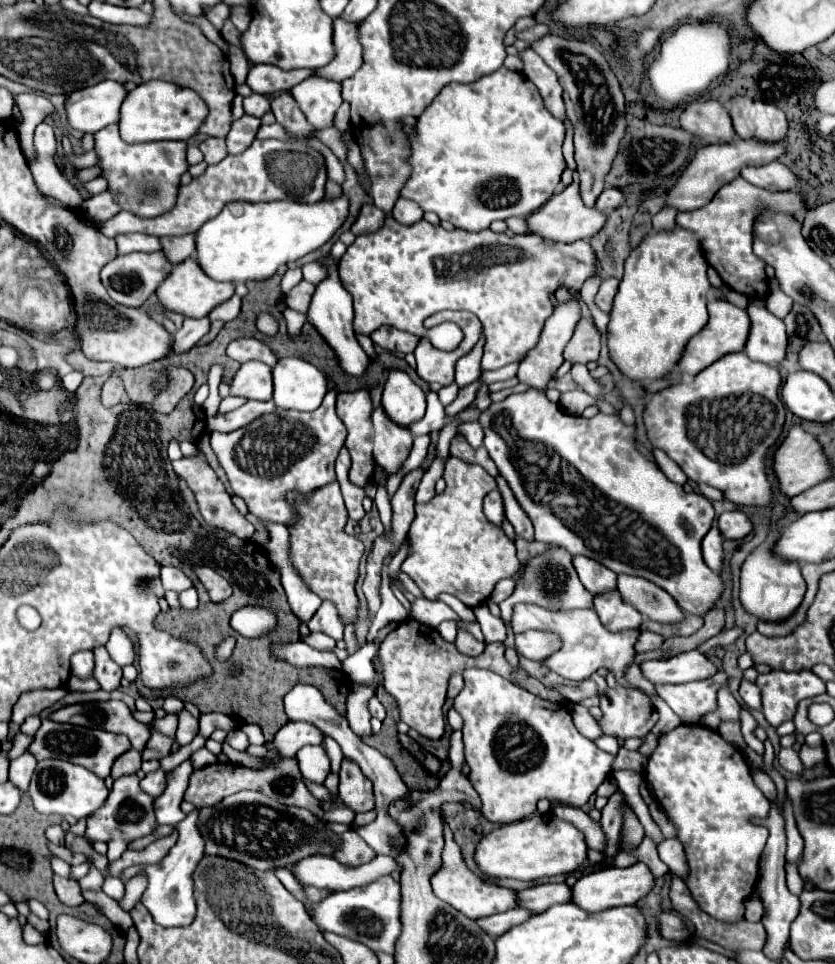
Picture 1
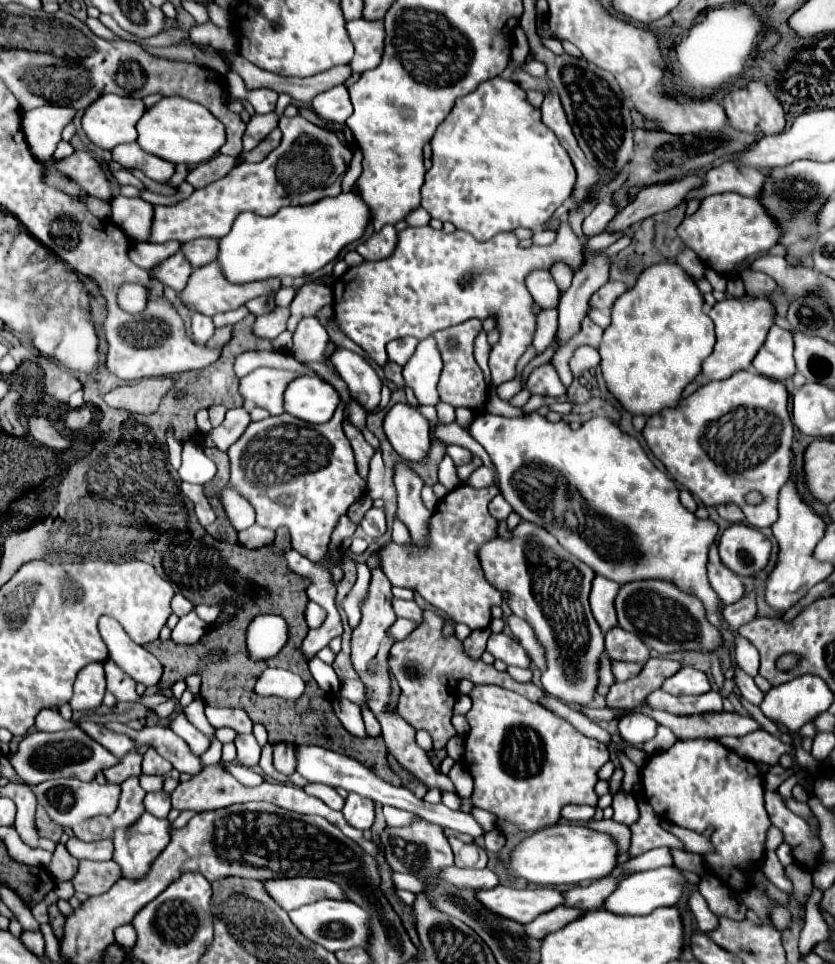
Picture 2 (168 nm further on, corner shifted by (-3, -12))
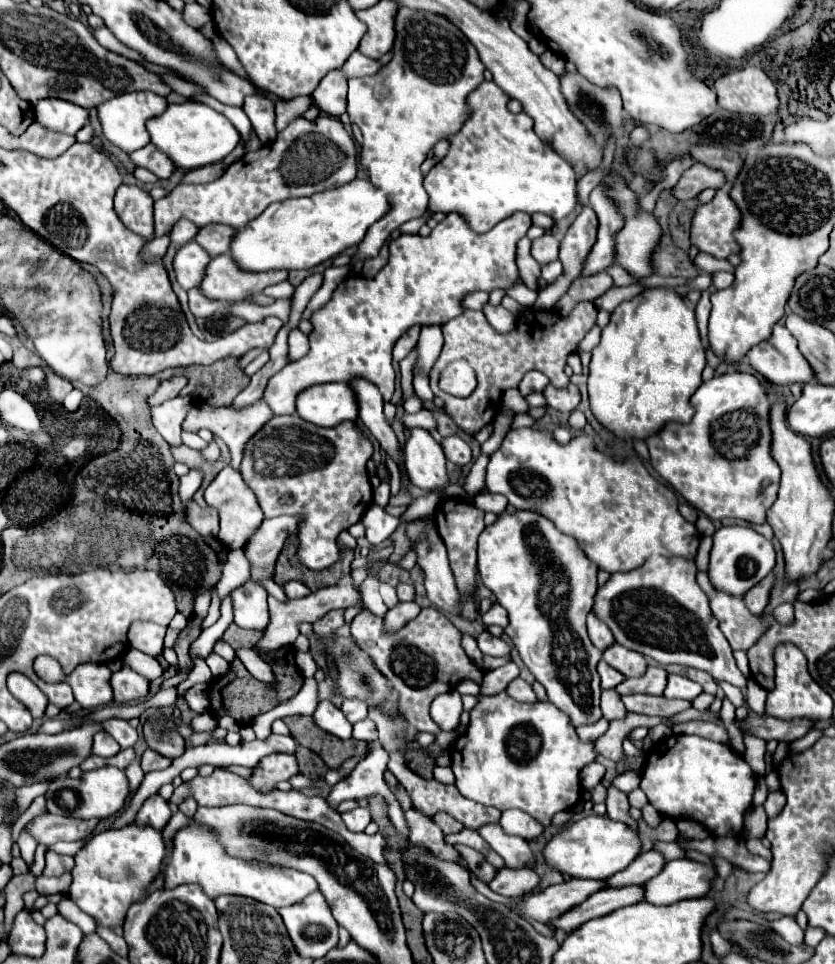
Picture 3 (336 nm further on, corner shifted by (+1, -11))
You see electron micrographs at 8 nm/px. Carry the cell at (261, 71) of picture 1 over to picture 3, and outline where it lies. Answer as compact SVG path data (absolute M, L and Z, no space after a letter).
M250 95L244 101L244 113L248 115L256 137L262 145L268 145L276 139L276 127L274 127L274 103L268 97Z

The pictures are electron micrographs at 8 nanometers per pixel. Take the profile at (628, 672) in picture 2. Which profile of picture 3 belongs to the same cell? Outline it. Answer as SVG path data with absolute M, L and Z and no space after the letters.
M598 663L598 675L602 679L602 689L614 689L618 683L622 683L626 677L624 675L618 675L618 671L610 669L610 665L606 663Z

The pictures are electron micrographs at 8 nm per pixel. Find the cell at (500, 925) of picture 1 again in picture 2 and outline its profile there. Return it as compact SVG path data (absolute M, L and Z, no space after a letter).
M558 906L558 908L550 910L550 912L540 914L540 916L534 918L532 922L524 924L524 932L526 932L528 936L540 940L540 938L546 936L548 932L554 932L554 930L566 926L568 922L576 920L580 914L584 914L584 912L574 912L572 908L562 908L562 906Z

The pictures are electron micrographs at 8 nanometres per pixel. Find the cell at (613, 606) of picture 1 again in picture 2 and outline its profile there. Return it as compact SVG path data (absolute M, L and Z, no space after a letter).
M614 626L606 632L606 652L614 660L626 662L646 662L650 658L648 646L640 640L636 632L626 632L620 626Z

